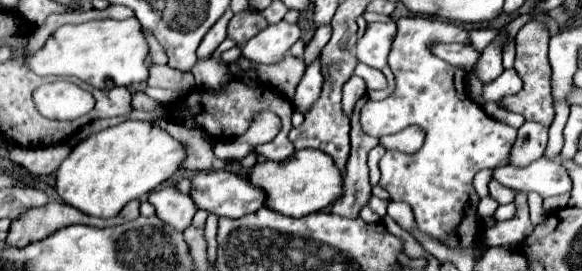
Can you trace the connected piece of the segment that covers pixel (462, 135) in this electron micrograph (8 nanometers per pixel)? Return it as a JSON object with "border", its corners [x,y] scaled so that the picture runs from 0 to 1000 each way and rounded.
{"border":[[[723,59],[686,66],[682,133],[668,192],[679,332],[662,369],[631,376],[620,399],[620,472],[627,494],[644,509],[679,494],[706,458],[730,480],[730,531],[720,561],[662,561],[651,598],[651,679],[668,708],[674,742],[706,760],[727,863],[768,900],[771,915],[820,915],[826,900],[830,819],[820,790],[823,723],[813,694],[813,649],[830,620],[875,605],[871,568],[878,568],[888,480],[837,428],[830,399],[806,369],[799,325],[802,266],[744,207],[737,192],[741,155],[789,155],[813,170],[802,111],[782,81]]]}

